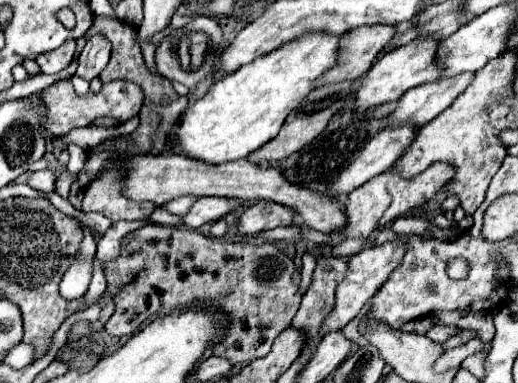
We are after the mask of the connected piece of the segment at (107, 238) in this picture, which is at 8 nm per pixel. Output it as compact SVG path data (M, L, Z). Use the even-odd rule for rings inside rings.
M150 219L138 220L138 222L114 222L106 230L102 240L98 242L98 252L96 252L96 258L98 258L104 272L106 272L106 266L118 258L118 244L120 244L122 236L126 232L134 232L134 230L138 230L138 228L142 228L142 226L150 224L150 222Z

